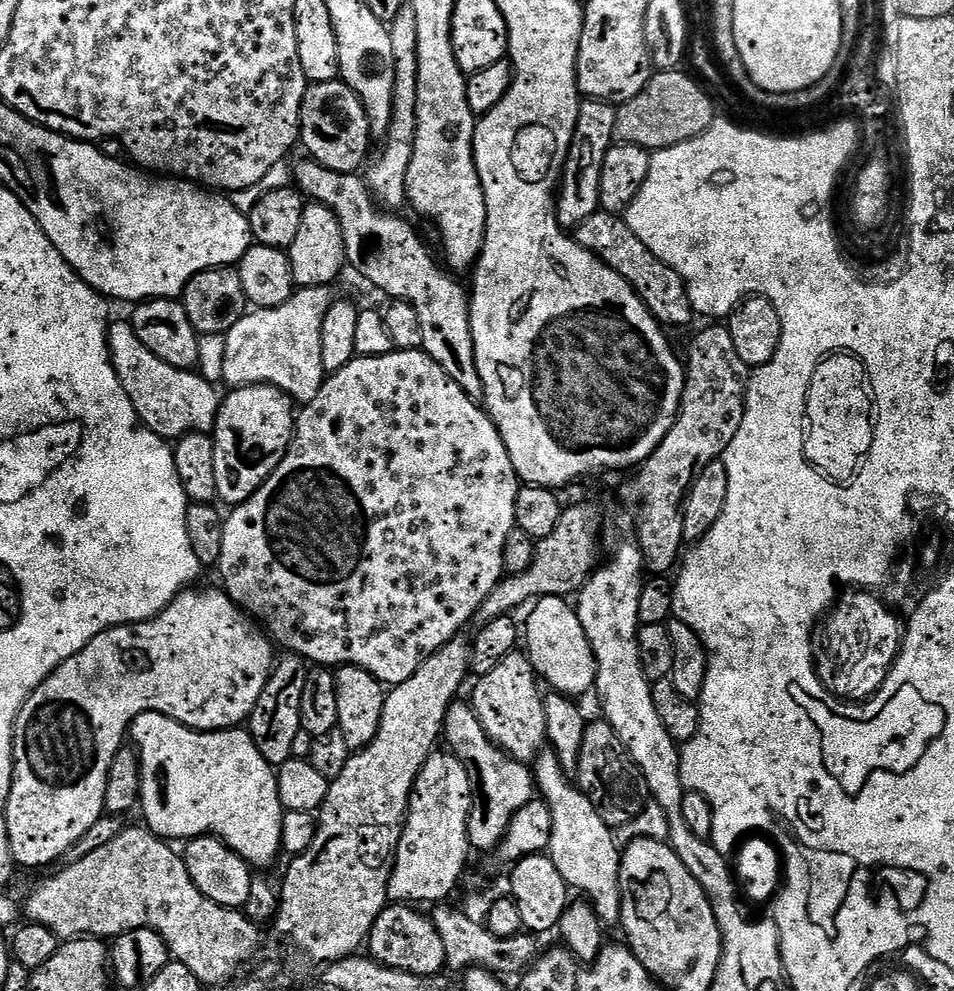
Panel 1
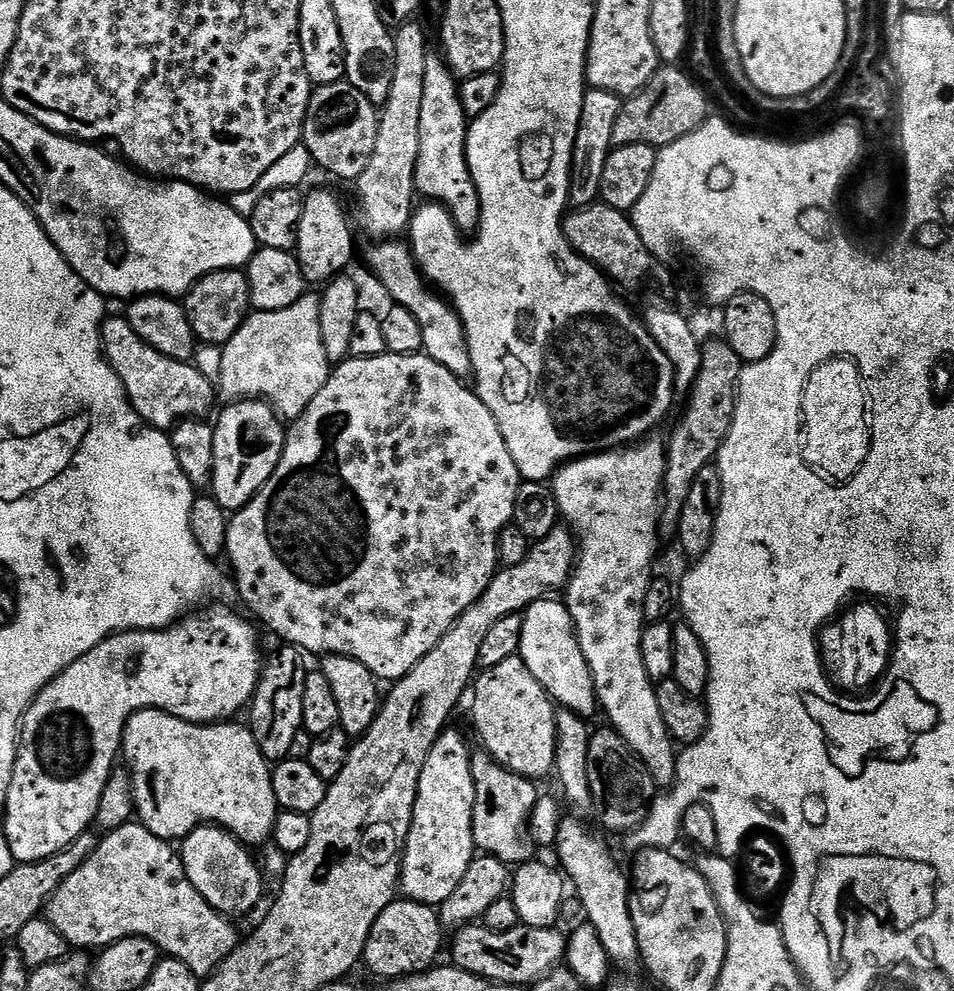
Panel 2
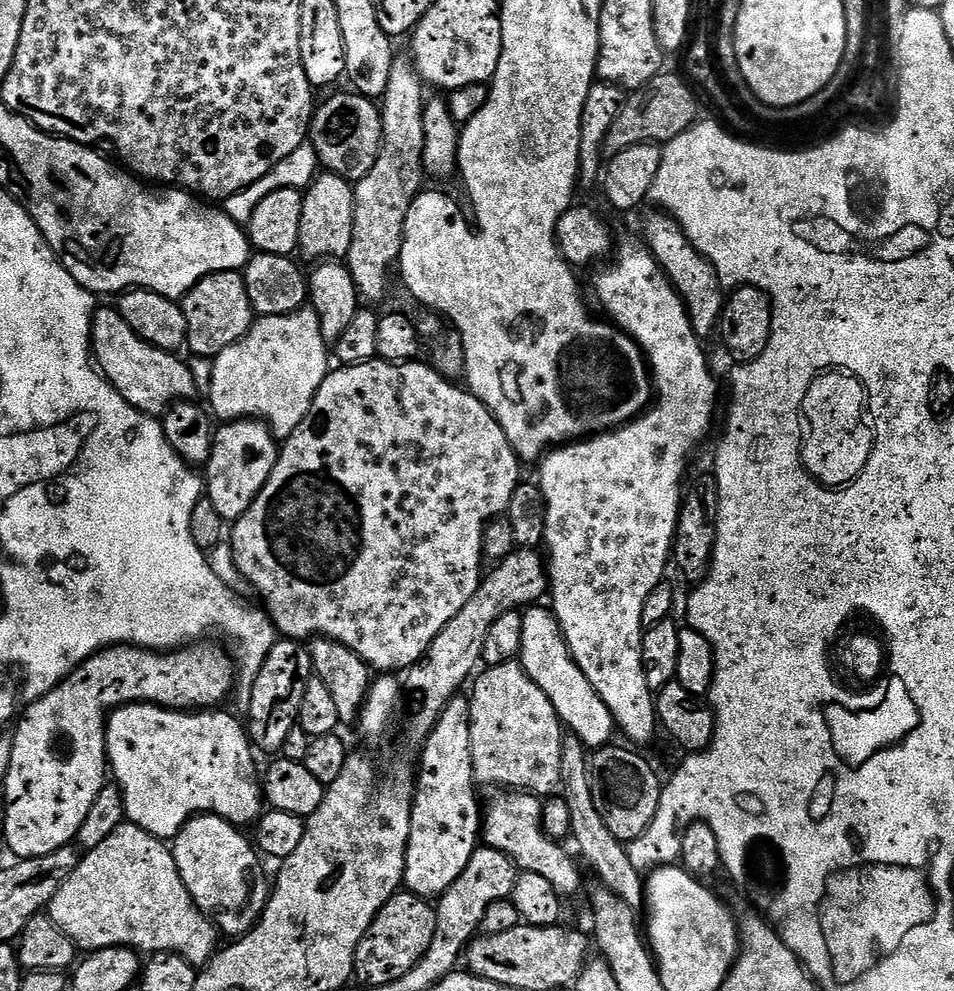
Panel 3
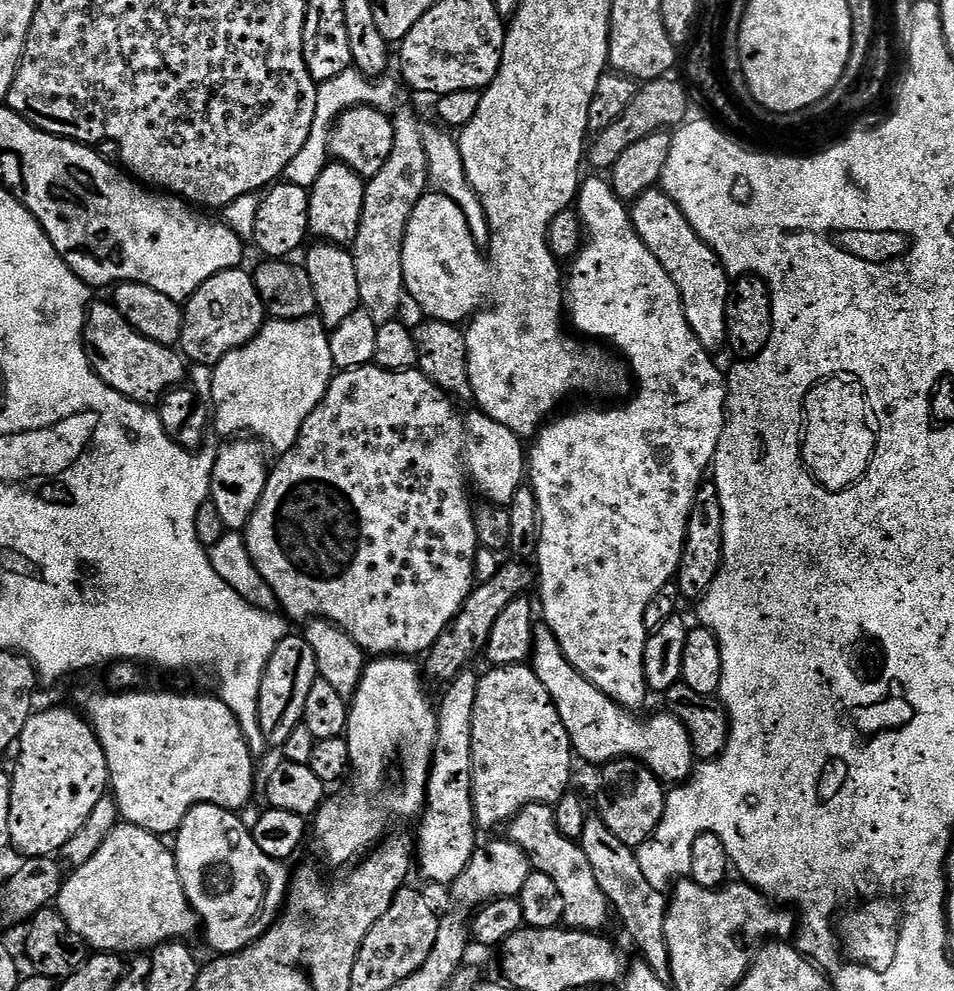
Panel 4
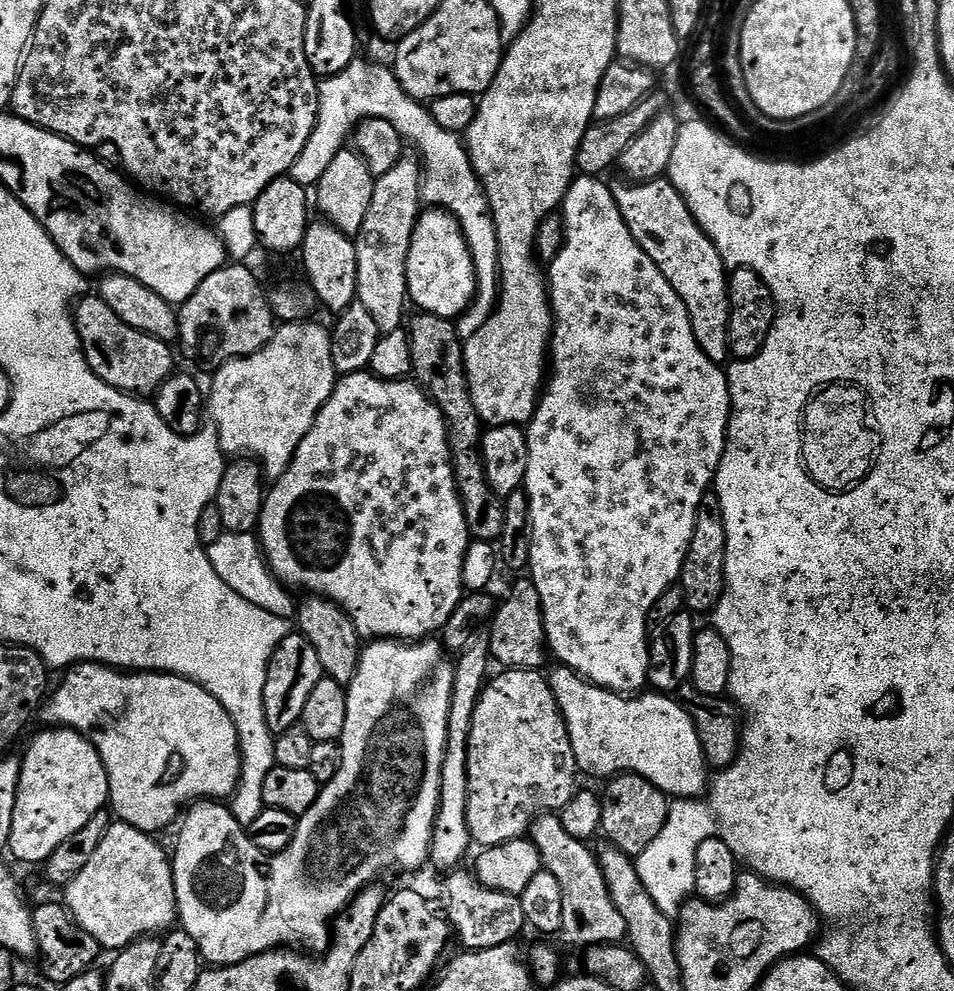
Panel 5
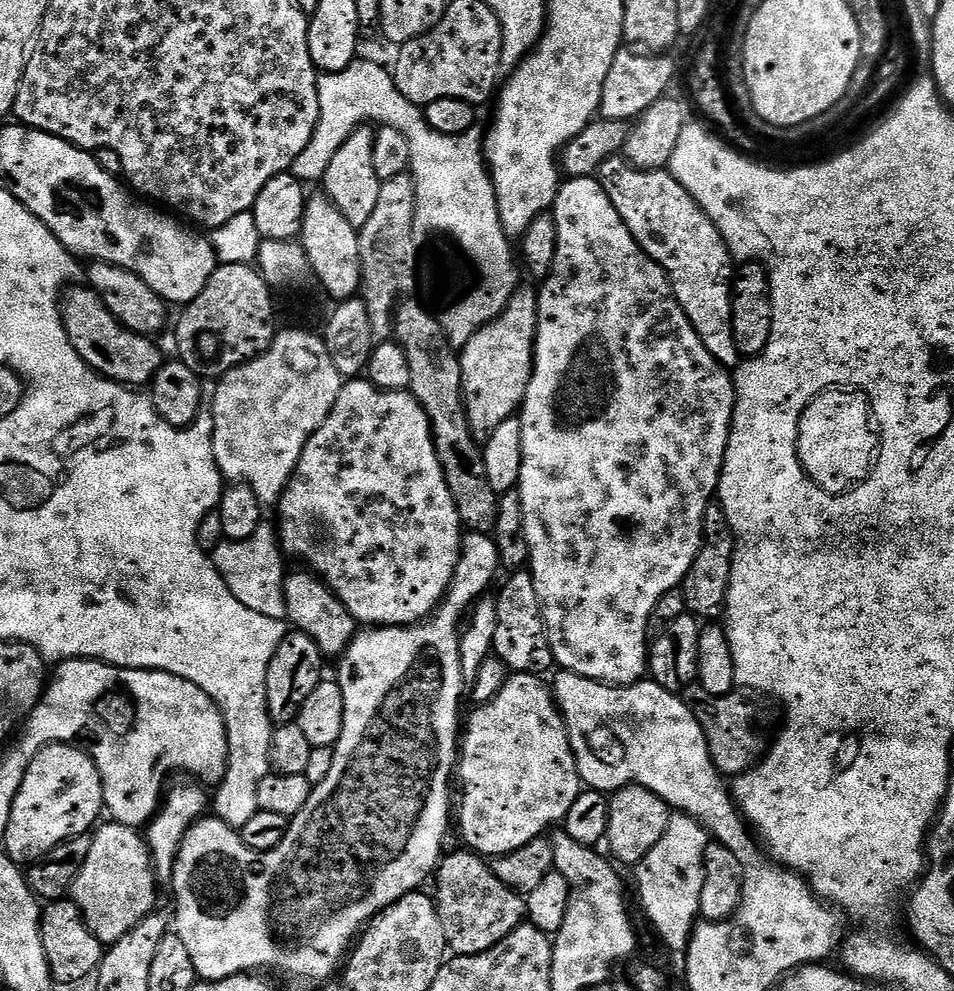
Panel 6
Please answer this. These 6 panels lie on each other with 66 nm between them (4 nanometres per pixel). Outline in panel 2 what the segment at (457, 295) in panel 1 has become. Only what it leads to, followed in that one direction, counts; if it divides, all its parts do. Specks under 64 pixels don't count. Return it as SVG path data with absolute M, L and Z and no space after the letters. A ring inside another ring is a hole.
M391 238L373 243L373 248L368 252L368 264L372 267L373 274L380 279L381 286L388 291L392 302L401 308L410 310L410 314L418 318L418 326L422 326L424 352L430 358L434 358L434 362L446 366L450 374L461 378L471 377L472 359L468 353L468 343L464 337L464 327L460 316L439 291L433 290L426 283L409 245L404 242L399 244L399 242L399 239Z

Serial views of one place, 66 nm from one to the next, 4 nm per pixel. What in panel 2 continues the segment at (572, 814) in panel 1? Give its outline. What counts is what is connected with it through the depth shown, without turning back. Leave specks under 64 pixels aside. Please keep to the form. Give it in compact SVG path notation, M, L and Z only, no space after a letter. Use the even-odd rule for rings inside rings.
M568 818L561 819L560 822L560 833L558 834L558 838L556 839L556 843L554 845L554 852L557 852L558 855L560 855L560 864L559 867L562 869L563 875L566 877L567 883L569 885L572 884L574 887L576 887L576 896L578 899L580 899L580 904L582 907L584 907L584 912L586 915L587 923L590 923L594 926L594 930L598 934L598 938L602 942L602 946L606 946L606 954L608 955L609 961L613 965L621 964L624 968L632 968L635 966L635 964L639 965L641 963L640 959L640 947L638 946L638 934L634 930L634 918L630 914L630 880L629 877L626 875L625 869L624 872L622 869L619 868L618 865L616 865L616 860L614 857L612 857L612 852L610 849L607 848L606 845L603 844L602 841L599 840L598 837L595 836L594 833L591 832L590 829L587 828L586 825L583 824L583 819L580 818L572 818L576 820L568 820Z

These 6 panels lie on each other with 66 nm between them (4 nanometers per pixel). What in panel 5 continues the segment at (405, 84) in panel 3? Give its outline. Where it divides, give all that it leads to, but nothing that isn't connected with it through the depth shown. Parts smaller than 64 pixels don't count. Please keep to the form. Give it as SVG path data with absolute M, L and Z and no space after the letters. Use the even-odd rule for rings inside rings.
M405 154L392 170L377 177L374 195L356 242L358 258L358 302L373 315L381 335L392 333L405 321L404 306L408 304L406 262L411 238L422 210L423 169L419 157Z

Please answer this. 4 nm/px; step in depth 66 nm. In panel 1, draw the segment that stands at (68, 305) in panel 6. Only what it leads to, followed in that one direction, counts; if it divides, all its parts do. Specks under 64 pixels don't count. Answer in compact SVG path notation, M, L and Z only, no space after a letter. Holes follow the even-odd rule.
M128 322L113 323L109 327L108 353L130 402L134 402L134 410L143 427L169 442L175 442L191 432L211 433L215 429L222 396L216 393L217 385L204 379L199 371L175 368L150 354L150 350L142 346L142 338L134 334Z

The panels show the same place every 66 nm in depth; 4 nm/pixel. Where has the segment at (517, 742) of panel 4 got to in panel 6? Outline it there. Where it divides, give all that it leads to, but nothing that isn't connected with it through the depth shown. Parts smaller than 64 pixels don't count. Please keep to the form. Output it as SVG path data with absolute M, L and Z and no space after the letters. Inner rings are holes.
M513 672L504 681L491 700L485 704L473 707L473 712L466 716L466 727L462 732L462 743L458 748L458 788L460 784L460 832L471 851L485 857L508 856L514 850L526 846L526 842L541 839L553 826L559 825L564 816L574 806L574 802L580 797L582 781L578 774L576 756L572 753L572 743L568 737L568 728L564 725L564 715L560 713L560 705L551 687L544 685L545 681L538 676Z

